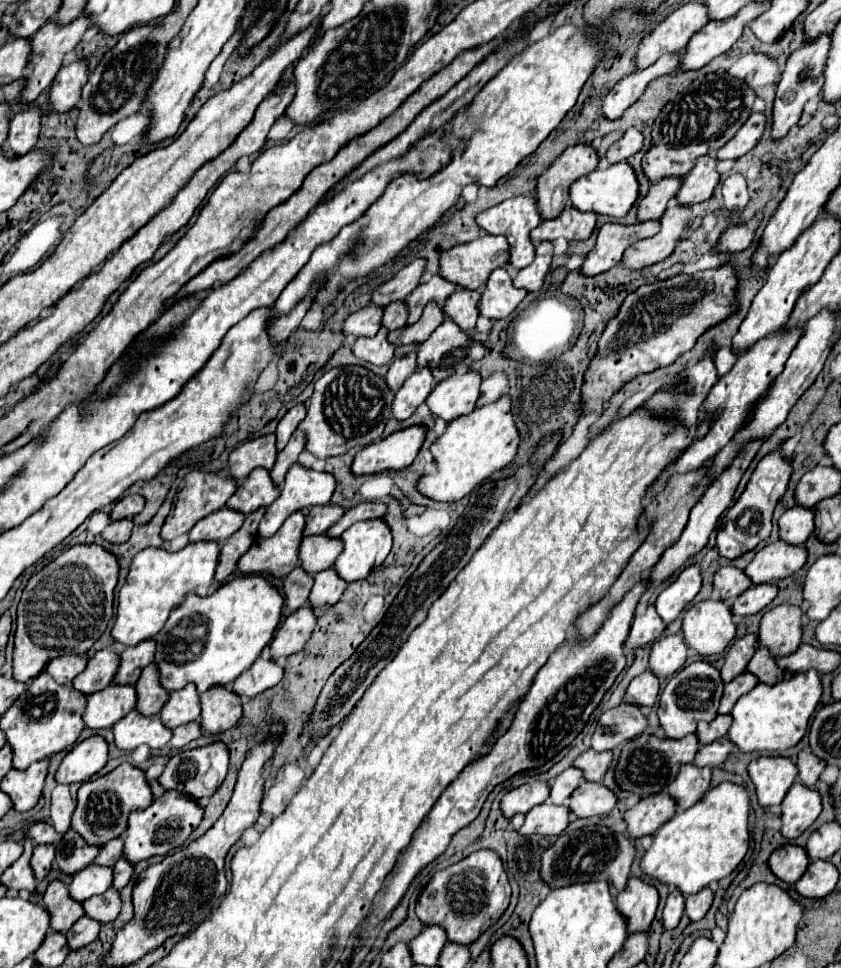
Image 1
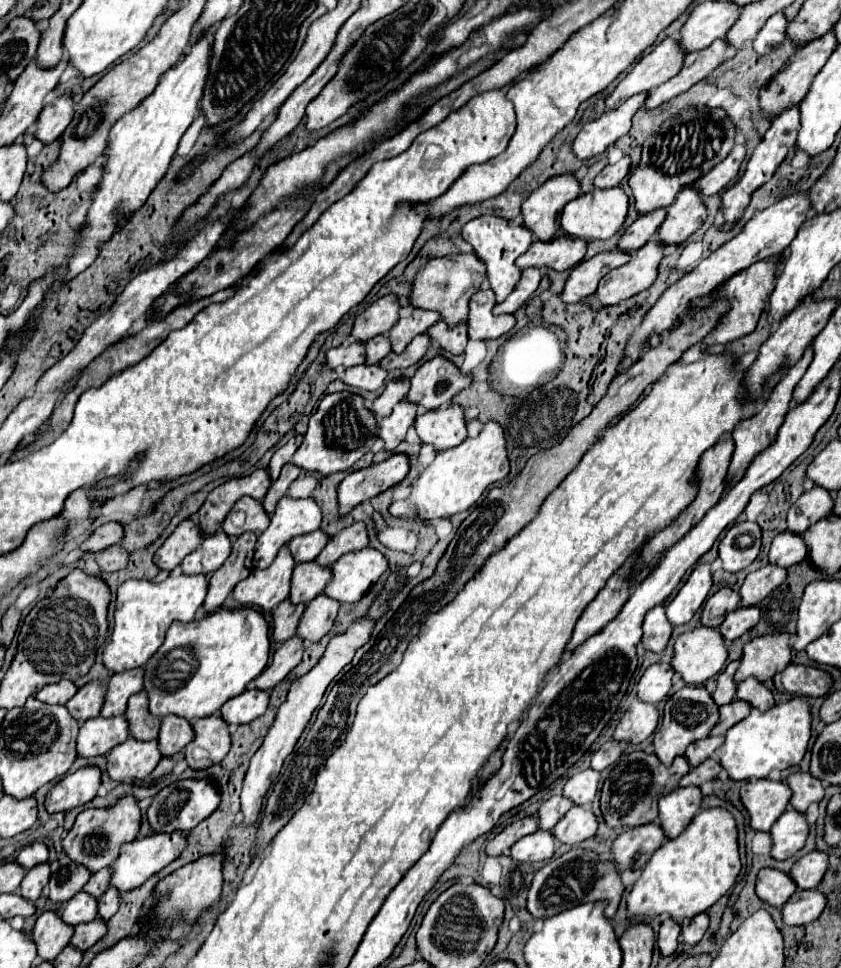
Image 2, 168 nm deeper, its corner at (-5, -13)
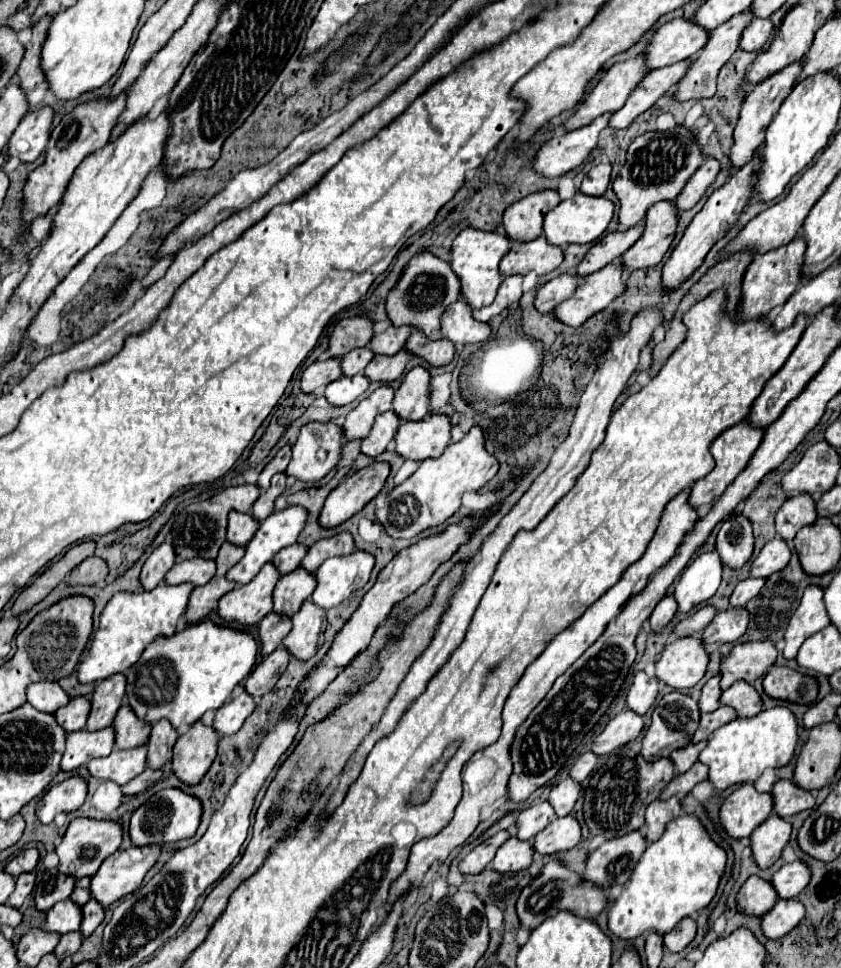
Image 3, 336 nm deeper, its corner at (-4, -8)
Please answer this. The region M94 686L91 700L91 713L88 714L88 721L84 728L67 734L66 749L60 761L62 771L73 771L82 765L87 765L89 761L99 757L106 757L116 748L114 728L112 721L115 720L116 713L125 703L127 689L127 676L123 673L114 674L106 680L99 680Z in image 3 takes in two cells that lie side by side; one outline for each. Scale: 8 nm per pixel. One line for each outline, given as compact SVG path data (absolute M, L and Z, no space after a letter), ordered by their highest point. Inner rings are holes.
M123 673L114 674L106 680L99 680L94 686L91 700L91 713L88 714L87 732L98 732L112 726L116 713L125 703L127 676Z
M109 726L98 732L87 732L85 728L67 734L66 749L60 761L62 771L73 771L89 761L106 757L116 748L114 728Z

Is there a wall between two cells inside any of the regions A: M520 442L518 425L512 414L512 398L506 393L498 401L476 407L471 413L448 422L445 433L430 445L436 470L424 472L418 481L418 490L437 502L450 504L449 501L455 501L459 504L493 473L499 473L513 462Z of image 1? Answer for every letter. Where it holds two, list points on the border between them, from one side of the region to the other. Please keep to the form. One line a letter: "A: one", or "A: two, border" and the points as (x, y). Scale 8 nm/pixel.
A: one

